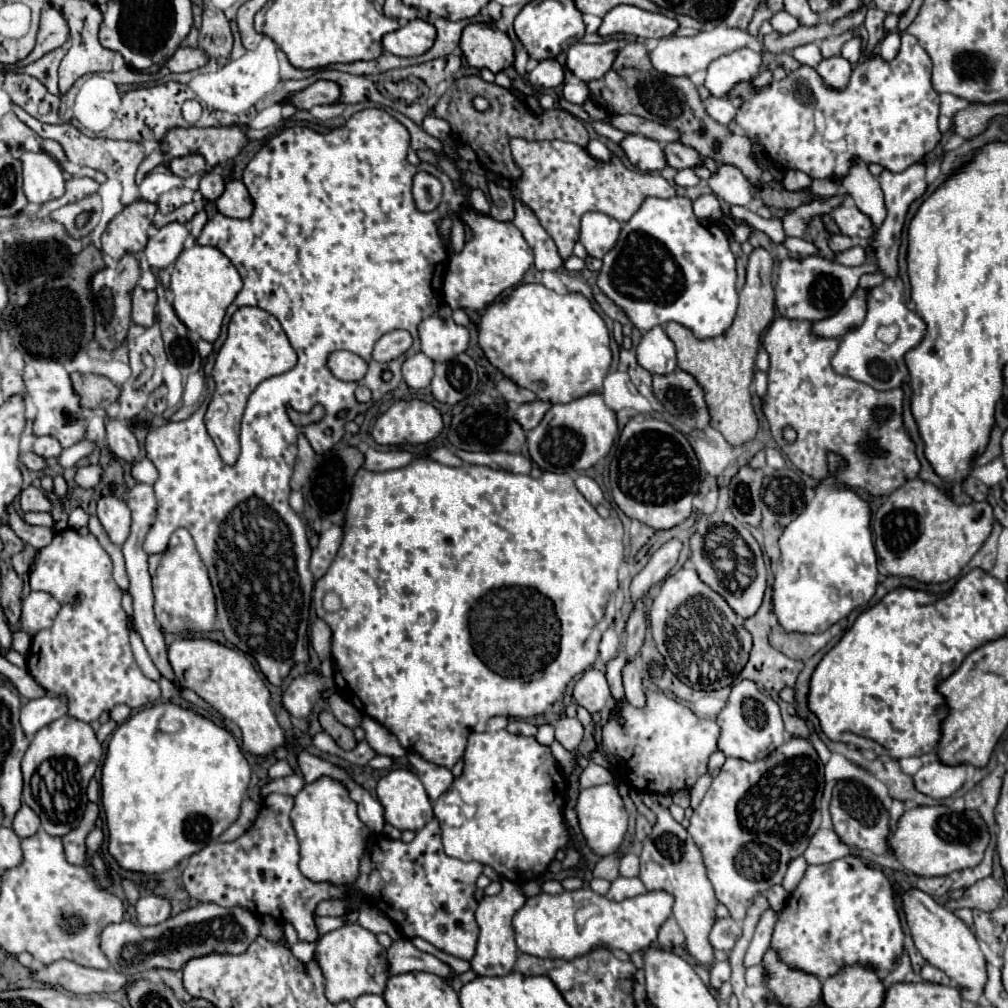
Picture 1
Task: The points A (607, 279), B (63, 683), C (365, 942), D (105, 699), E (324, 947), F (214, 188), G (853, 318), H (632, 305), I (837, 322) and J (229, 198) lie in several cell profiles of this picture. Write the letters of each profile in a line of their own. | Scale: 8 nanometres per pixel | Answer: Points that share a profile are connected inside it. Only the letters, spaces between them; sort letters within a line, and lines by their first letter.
A H
B D
C E
F
G I
J

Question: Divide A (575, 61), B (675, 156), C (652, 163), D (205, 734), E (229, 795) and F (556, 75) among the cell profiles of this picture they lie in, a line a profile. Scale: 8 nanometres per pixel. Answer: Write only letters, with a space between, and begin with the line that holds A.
A
B
C
D E
F

